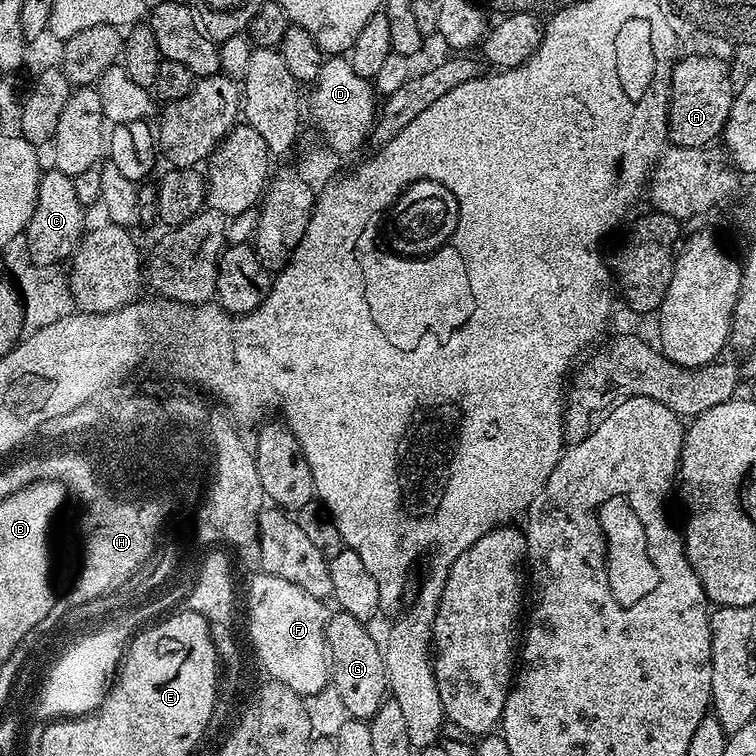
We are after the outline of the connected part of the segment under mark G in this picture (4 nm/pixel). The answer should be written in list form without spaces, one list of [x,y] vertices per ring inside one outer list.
[[[336,610],[329,615],[328,625],[324,631],[324,642],[328,645],[328,658],[330,661],[330,684],[338,690],[342,702],[346,706],[349,717],[354,720],[369,721],[374,714],[378,714],[378,706],[389,695],[388,675],[384,665],[384,654],[378,640],[368,633],[369,625],[365,621],[354,618],[354,614]]]

